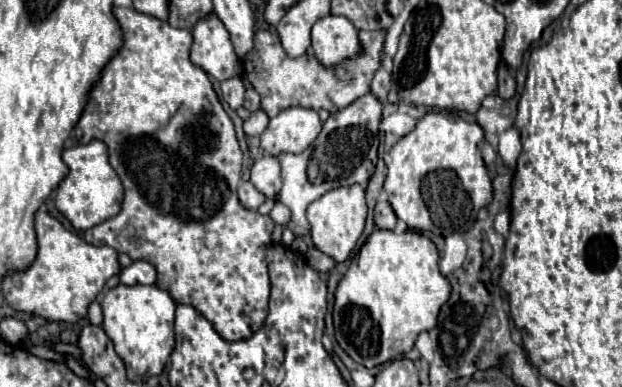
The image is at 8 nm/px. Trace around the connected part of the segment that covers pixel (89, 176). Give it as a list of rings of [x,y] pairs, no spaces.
[[[93,140],[89,144],[79,144],[65,150],[63,162],[69,166],[69,174],[55,190],[55,204],[75,230],[89,230],[119,214],[123,202],[123,186],[117,178],[117,172],[109,164],[107,146],[101,140]]]

